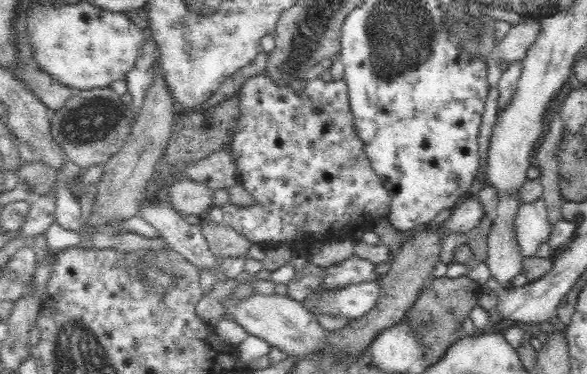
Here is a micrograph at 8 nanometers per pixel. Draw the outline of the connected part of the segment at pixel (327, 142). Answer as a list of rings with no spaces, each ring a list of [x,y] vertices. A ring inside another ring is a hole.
[[[268,68],[250,76],[244,82],[240,91],[234,97],[237,98],[236,104],[236,124],[234,124],[234,134],[228,146],[229,151],[235,160],[237,168],[238,183],[244,186],[244,190],[252,195],[254,204],[252,206],[237,207],[232,203],[227,203],[221,208],[223,213],[223,221],[232,226],[236,233],[242,233],[248,237],[253,243],[266,247],[267,242],[274,243],[274,246],[286,246],[290,248],[292,256],[304,255],[310,256],[311,251],[318,247],[320,243],[327,242],[330,239],[342,239],[344,236],[353,236],[358,232],[368,231],[376,228],[376,224],[383,218],[390,219],[392,215],[392,195],[388,187],[384,185],[384,181],[380,179],[372,163],[366,154],[365,143],[360,135],[359,127],[356,122],[356,115],[352,111],[349,90],[344,82],[326,82],[322,78],[320,71],[311,74],[308,77],[308,86],[300,95],[291,88],[289,84],[282,85],[271,76]]]

